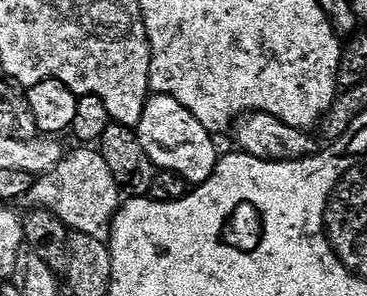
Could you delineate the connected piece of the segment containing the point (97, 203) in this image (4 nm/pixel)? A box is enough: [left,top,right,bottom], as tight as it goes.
[30,148,120,238]

